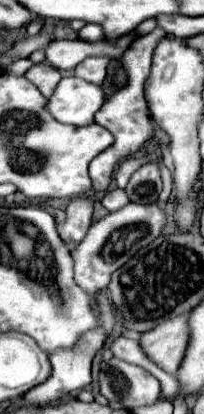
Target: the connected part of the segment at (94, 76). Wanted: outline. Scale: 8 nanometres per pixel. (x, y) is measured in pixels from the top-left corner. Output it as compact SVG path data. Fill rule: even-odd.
M87 57L85 61L81 61L75 67L75 77L85 79L89 83L101 85L105 75L107 75L107 65L109 65L111 57Z

